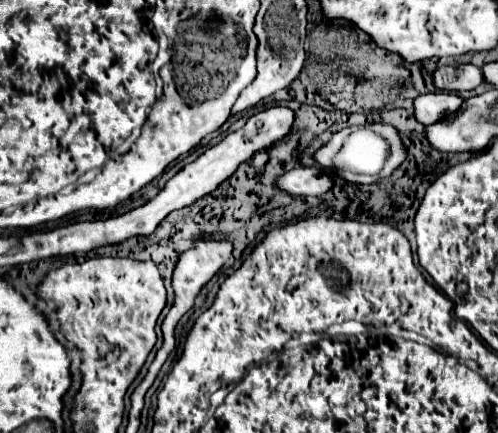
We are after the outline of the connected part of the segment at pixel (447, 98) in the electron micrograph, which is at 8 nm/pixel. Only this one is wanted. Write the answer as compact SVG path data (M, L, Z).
M454 93L418 95L414 99L414 117L422 125L436 123L436 119L440 119L440 115L448 115L448 111L456 111L456 107L460 107L460 101L464 101L464 99Z

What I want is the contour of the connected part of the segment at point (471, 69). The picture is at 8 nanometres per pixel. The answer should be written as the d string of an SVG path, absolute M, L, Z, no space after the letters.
M440 65L432 73L434 87L440 91L464 91L464 89L476 89L482 85L482 75L480 69L474 65Z

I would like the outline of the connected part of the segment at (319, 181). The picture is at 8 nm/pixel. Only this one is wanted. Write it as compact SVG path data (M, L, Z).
M294 167L280 175L274 185L294 197L320 197L332 187L332 179L318 167Z

